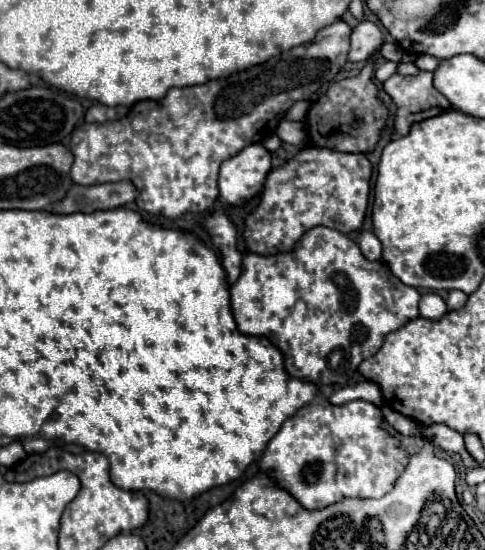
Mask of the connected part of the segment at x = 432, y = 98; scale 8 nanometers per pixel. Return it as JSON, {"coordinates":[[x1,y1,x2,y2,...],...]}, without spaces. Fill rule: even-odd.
{"coordinates":[[417,73,413,77,391,75,383,83,385,93,395,103,393,139,409,133,409,127,427,117,435,117,449,109,449,101,433,87,433,73]]}

